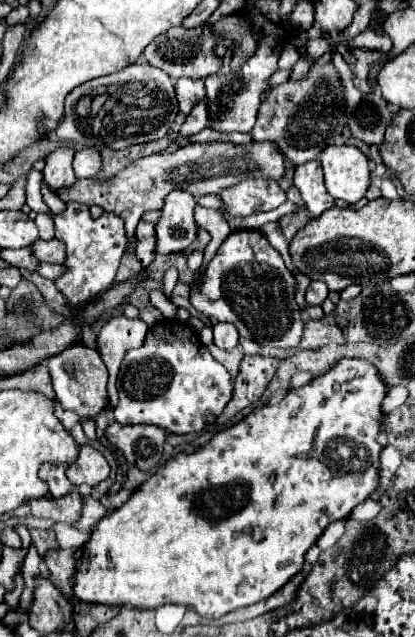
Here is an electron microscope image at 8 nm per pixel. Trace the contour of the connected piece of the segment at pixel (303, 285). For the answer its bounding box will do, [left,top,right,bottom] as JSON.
[295,273,311,309]

